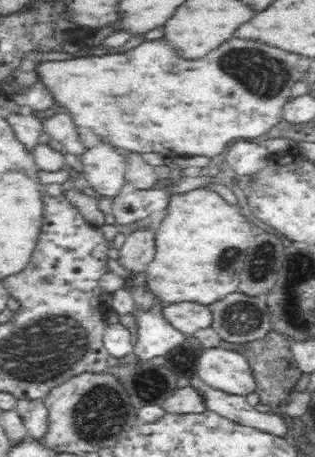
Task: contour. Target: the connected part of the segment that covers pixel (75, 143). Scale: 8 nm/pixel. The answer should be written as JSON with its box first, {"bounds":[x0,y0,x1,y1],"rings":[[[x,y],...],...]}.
{"bounds":[42,111,86,156],"rings":[[[65,111],[58,114],[49,114],[42,120],[42,130],[47,139],[59,141],[61,143],[62,153],[71,153],[71,155],[80,156],[86,152],[82,141],[81,131],[73,123],[72,117]]]}

